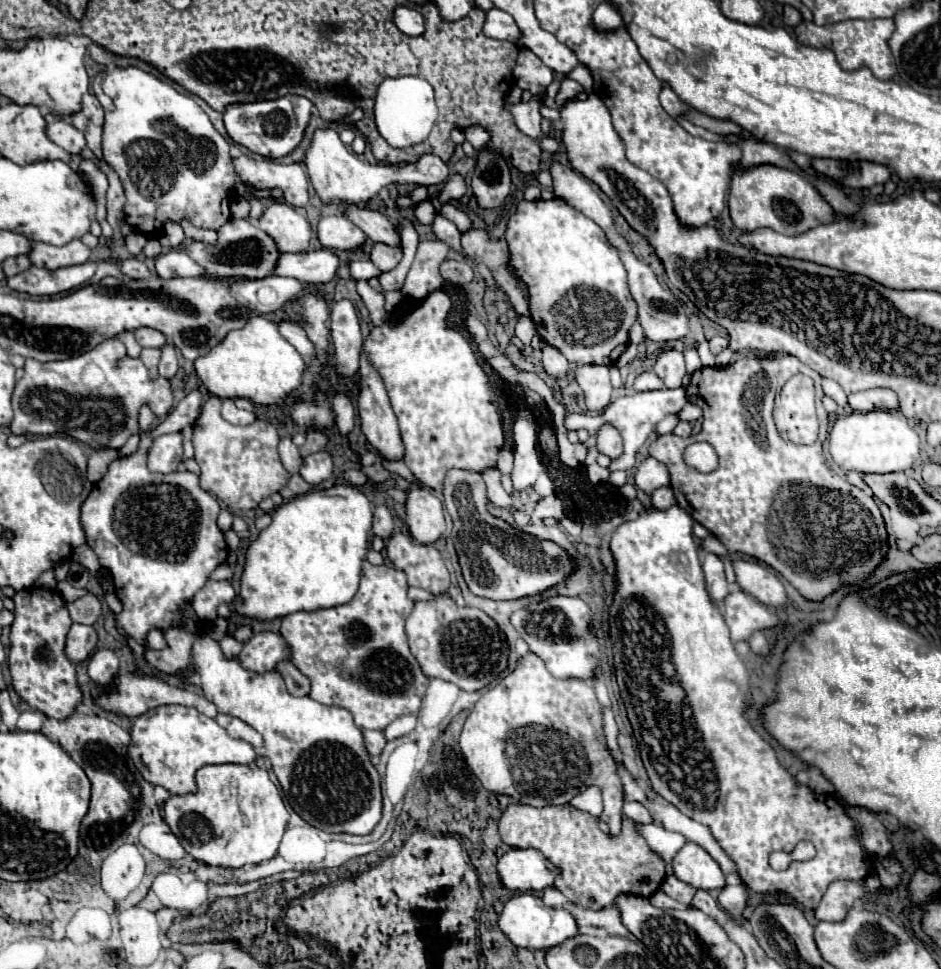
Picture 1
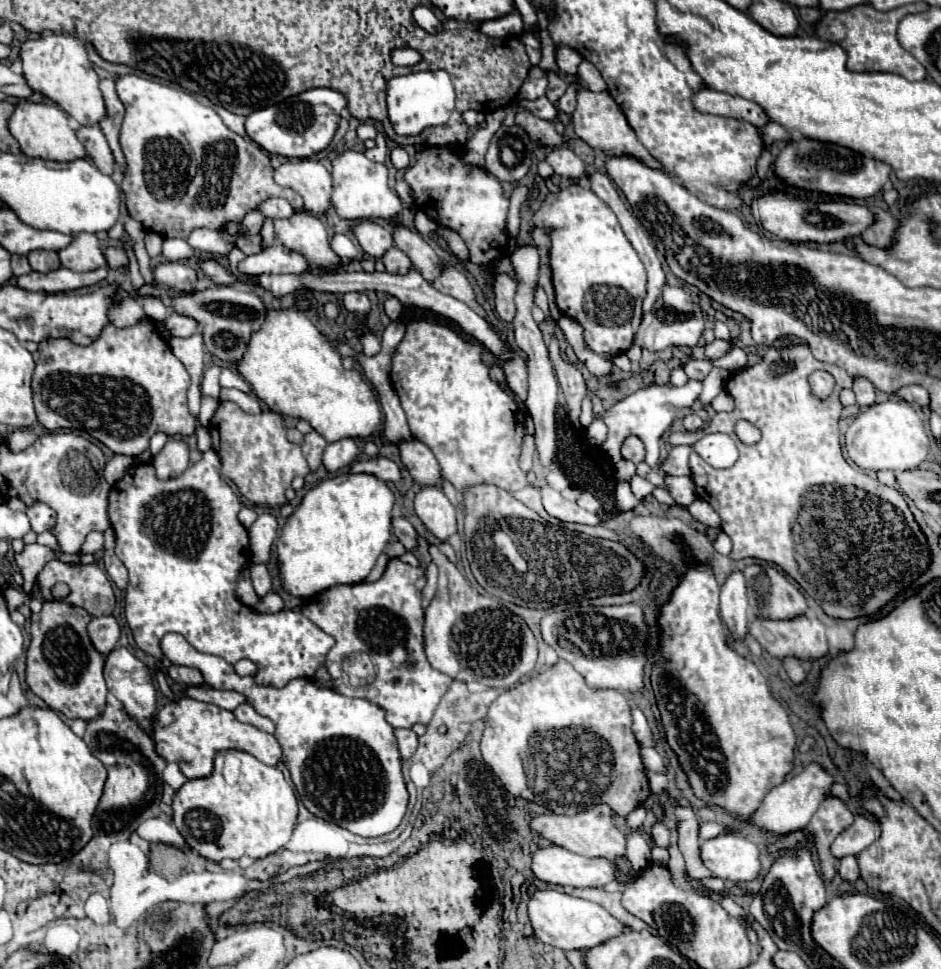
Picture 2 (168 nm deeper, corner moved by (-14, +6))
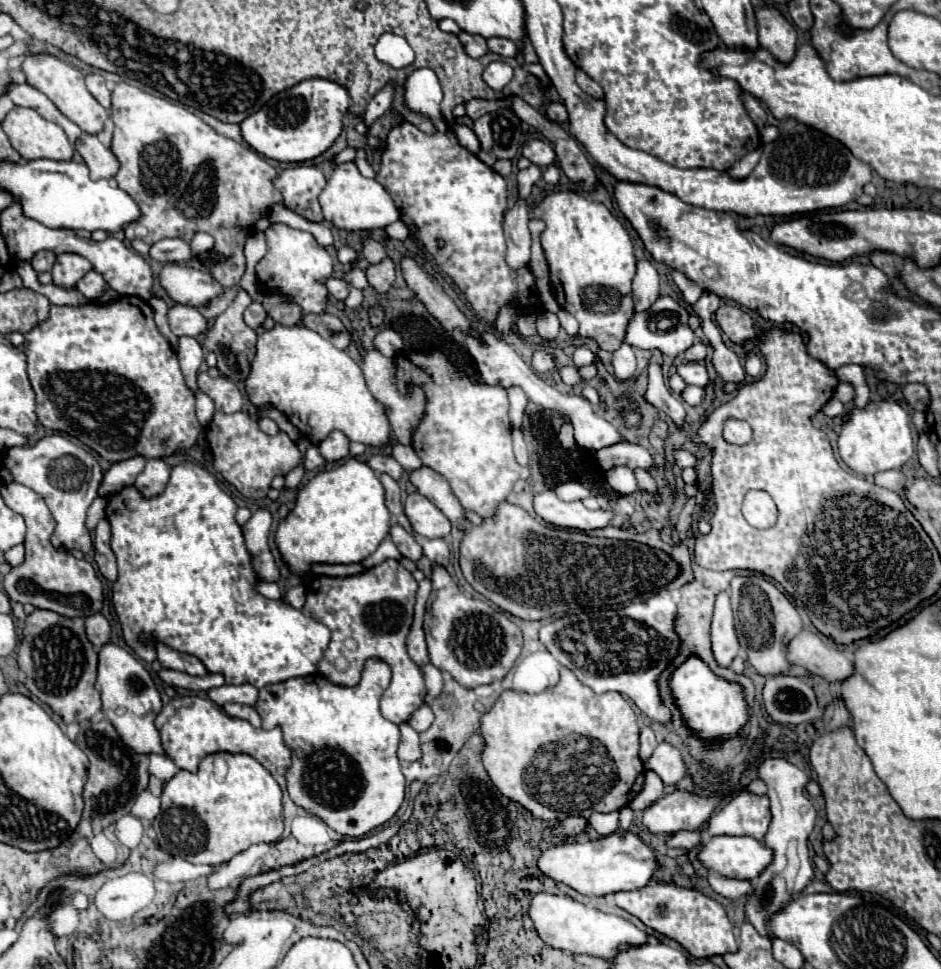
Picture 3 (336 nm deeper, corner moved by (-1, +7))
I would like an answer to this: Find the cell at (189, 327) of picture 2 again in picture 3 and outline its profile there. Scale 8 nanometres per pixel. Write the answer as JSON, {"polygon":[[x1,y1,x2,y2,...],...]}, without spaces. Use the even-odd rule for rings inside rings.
{"polygon":[[176,304,168,310,168,324,176,336,200,336,208,326,196,308,184,304]]}

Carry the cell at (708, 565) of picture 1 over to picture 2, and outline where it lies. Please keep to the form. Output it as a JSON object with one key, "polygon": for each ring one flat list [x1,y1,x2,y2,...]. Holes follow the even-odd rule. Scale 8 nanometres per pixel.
{"polygon":[[735,571,721,587,721,619,735,641,743,641,749,631,747,607,745,577,741,571]]}

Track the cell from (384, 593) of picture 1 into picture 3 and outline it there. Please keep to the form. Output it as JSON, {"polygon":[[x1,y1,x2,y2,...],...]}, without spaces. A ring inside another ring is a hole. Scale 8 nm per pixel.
{"polygon":[[384,560,358,576,312,578,306,586,306,604,302,608,302,614,328,626,332,632,330,646,318,662,318,672,332,684,356,686,362,678,366,662,372,658,382,660,392,668,392,680,382,694,380,710,382,716,394,724,408,722,410,714,424,704,428,694,420,666,414,664,406,652,406,636,412,626,416,588,418,582,398,560]]}

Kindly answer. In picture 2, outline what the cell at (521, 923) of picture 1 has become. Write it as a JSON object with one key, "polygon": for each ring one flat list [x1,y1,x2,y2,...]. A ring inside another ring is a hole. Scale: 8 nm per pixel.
{"polygon":[[555,889,537,891,529,899,529,919,533,923,535,937,547,945,559,947,563,951,571,949,591,949,609,941,611,937,619,937,625,931,625,925,607,913,601,905,585,899,577,899,567,893,559,893]]}

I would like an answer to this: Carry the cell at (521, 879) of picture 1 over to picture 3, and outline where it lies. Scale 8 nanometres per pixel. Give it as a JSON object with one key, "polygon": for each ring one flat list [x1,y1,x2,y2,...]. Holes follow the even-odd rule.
{"polygon":[[614,832,606,838,598,838,592,842,564,842,546,848,538,858,538,870,542,874,586,896,604,896,620,890,642,888,652,880,656,868,658,866,654,852,636,834,630,832]]}

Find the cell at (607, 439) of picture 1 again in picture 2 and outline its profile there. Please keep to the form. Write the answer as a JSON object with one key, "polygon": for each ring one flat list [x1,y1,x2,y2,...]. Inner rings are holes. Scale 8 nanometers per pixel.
{"polygon":[[627,437,623,447,621,447,623,459,629,459,633,463,641,463,645,459,645,447,639,437]]}

